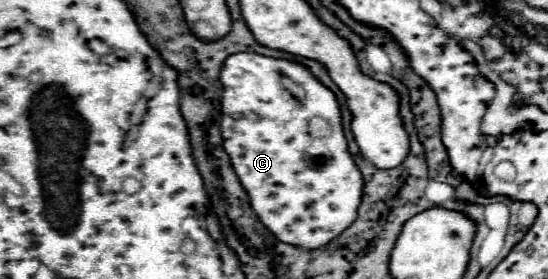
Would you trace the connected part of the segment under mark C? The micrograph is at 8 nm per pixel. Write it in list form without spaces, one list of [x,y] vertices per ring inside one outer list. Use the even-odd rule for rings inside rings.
[[[238,52],[228,56],[220,72],[220,82],[224,86],[220,122],[224,150],[228,152],[232,166],[250,196],[252,210],[260,216],[264,226],[286,244],[310,250],[326,246],[344,232],[352,220],[356,220],[364,188],[364,178],[348,152],[336,94],[304,64],[286,58],[268,58],[256,52]],[[316,116],[328,122],[328,136],[316,138],[310,132],[310,120]]]

